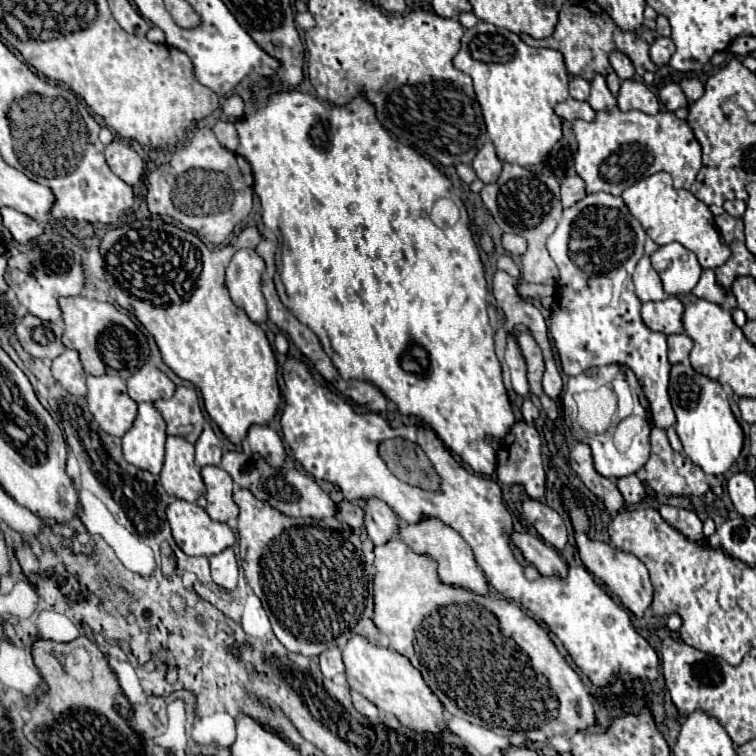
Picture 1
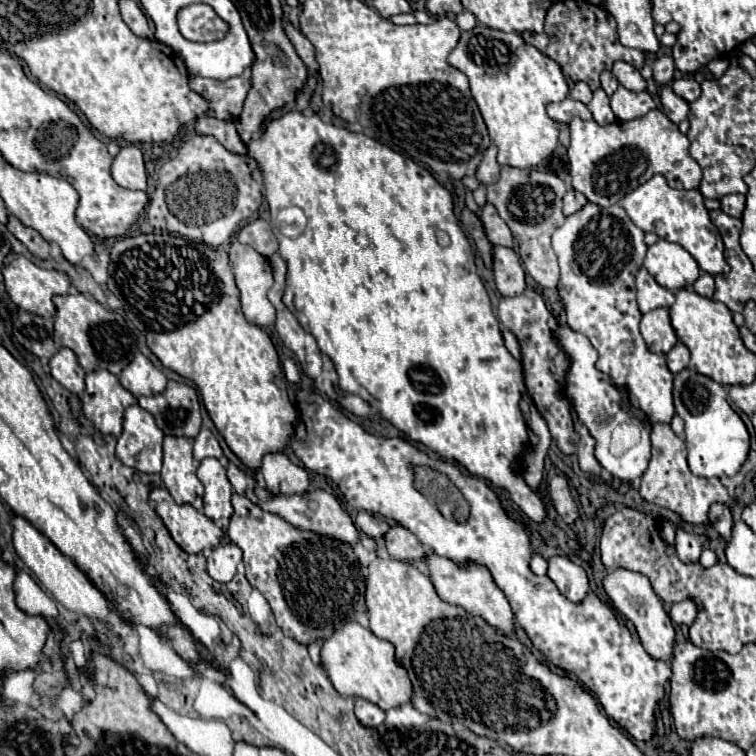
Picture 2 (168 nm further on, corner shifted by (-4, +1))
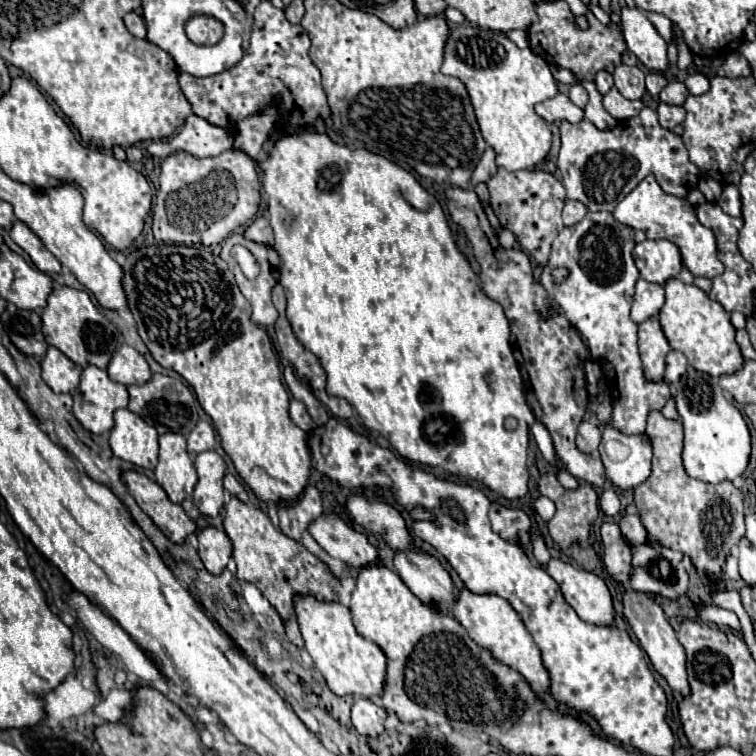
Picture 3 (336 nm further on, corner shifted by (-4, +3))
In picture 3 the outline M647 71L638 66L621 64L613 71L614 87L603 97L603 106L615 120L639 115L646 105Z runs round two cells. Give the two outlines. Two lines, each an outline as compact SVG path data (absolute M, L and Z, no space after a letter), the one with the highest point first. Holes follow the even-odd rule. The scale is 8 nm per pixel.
M621 64L615 67L613 71L614 87L617 87L619 93L630 100L645 99L646 92L646 74L647 71L638 66L629 66Z
M612 87L603 97L605 110L618 121L639 115L645 105L645 99L630 100L623 97L617 87Z

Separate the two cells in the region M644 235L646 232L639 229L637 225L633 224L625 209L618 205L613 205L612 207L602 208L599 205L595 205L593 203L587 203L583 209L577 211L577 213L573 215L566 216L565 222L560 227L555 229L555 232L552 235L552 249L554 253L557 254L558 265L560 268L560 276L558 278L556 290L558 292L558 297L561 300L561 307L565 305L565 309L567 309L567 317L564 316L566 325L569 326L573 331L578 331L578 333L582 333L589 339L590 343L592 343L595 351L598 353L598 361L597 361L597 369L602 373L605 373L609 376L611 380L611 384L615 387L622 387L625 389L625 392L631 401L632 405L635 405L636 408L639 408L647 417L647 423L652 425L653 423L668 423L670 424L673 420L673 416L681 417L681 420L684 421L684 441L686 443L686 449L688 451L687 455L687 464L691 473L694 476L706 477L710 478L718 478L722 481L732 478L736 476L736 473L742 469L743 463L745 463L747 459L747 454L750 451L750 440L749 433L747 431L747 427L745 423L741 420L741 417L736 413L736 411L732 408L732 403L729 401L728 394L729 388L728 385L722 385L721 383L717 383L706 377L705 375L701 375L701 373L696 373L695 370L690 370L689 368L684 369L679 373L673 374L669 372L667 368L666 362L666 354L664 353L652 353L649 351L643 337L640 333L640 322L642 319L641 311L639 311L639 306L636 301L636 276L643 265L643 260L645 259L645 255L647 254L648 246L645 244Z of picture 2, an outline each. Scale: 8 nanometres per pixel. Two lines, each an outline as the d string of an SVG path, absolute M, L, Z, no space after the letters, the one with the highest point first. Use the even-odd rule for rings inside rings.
M587 203L583 209L566 216L565 222L555 229L552 235L552 249L557 254L560 276L556 290L565 305L566 325L573 331L582 333L592 343L598 353L597 369L609 376L611 384L622 387L632 405L639 408L647 417L647 423L670 424L675 414L672 389L675 374L667 368L666 354L649 351L640 333L641 311L636 301L636 276L643 265L648 246L645 244L646 232L633 224L625 209L618 205L602 208Z
M689 368L674 376L672 399L676 416L684 421L687 464L694 476L725 481L736 476L747 459L750 451L749 433L741 417L732 408L733 404L728 398L729 388Z

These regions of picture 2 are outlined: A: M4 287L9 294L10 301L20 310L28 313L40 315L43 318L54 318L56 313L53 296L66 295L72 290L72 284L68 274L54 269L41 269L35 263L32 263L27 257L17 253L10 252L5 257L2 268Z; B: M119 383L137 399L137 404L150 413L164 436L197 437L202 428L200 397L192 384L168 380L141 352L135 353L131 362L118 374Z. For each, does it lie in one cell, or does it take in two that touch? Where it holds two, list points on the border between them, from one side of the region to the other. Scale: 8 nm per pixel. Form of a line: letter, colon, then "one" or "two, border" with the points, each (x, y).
A: one
B: two, border (168, 380), (161, 392), (141, 395), (136, 398)

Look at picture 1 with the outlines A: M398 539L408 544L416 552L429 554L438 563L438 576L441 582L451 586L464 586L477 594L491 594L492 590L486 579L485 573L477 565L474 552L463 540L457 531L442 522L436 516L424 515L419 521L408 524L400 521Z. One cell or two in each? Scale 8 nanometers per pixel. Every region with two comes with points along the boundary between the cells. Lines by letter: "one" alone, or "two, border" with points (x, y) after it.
A: one

